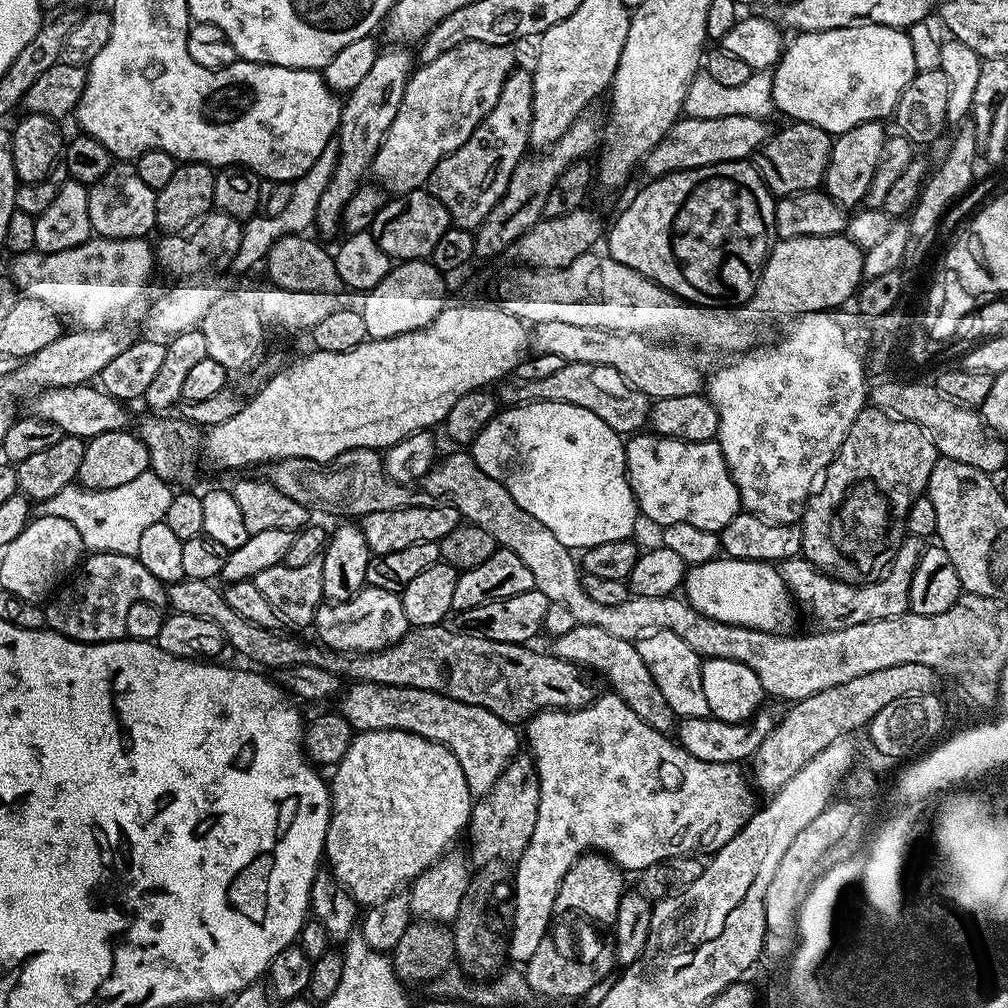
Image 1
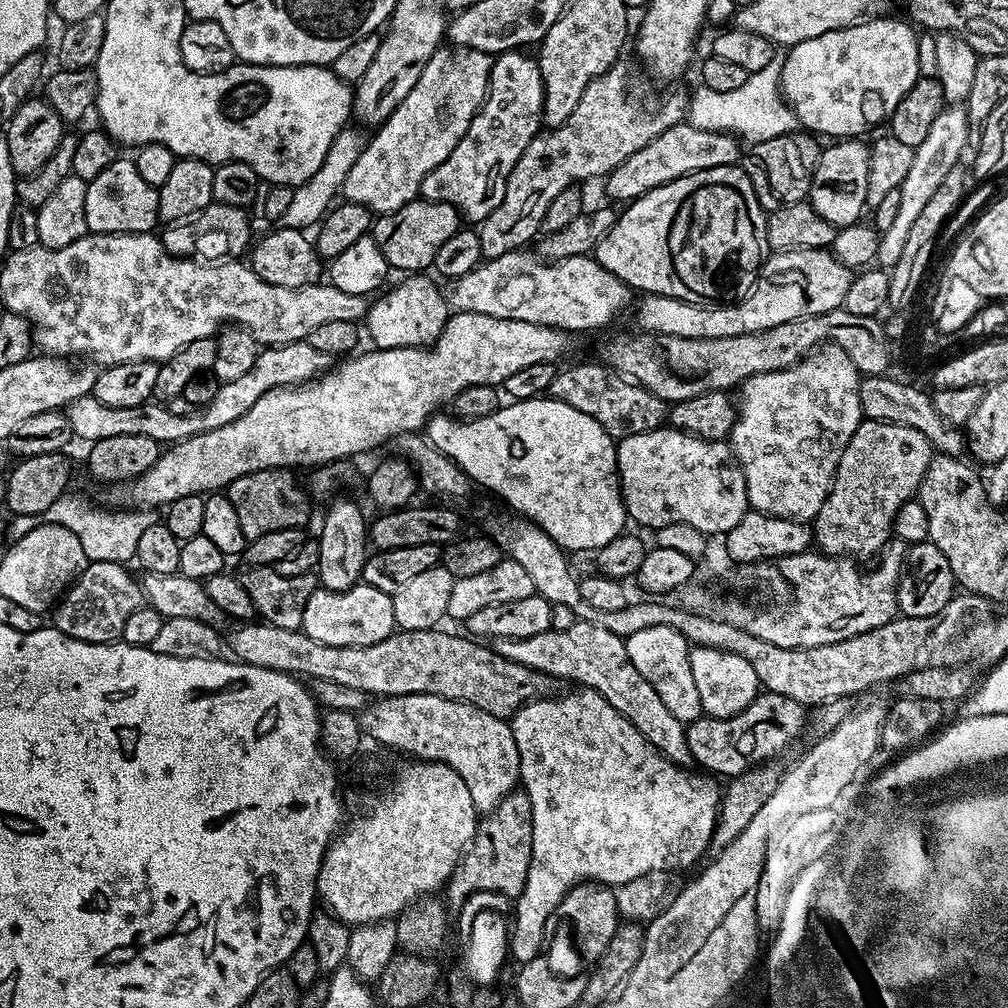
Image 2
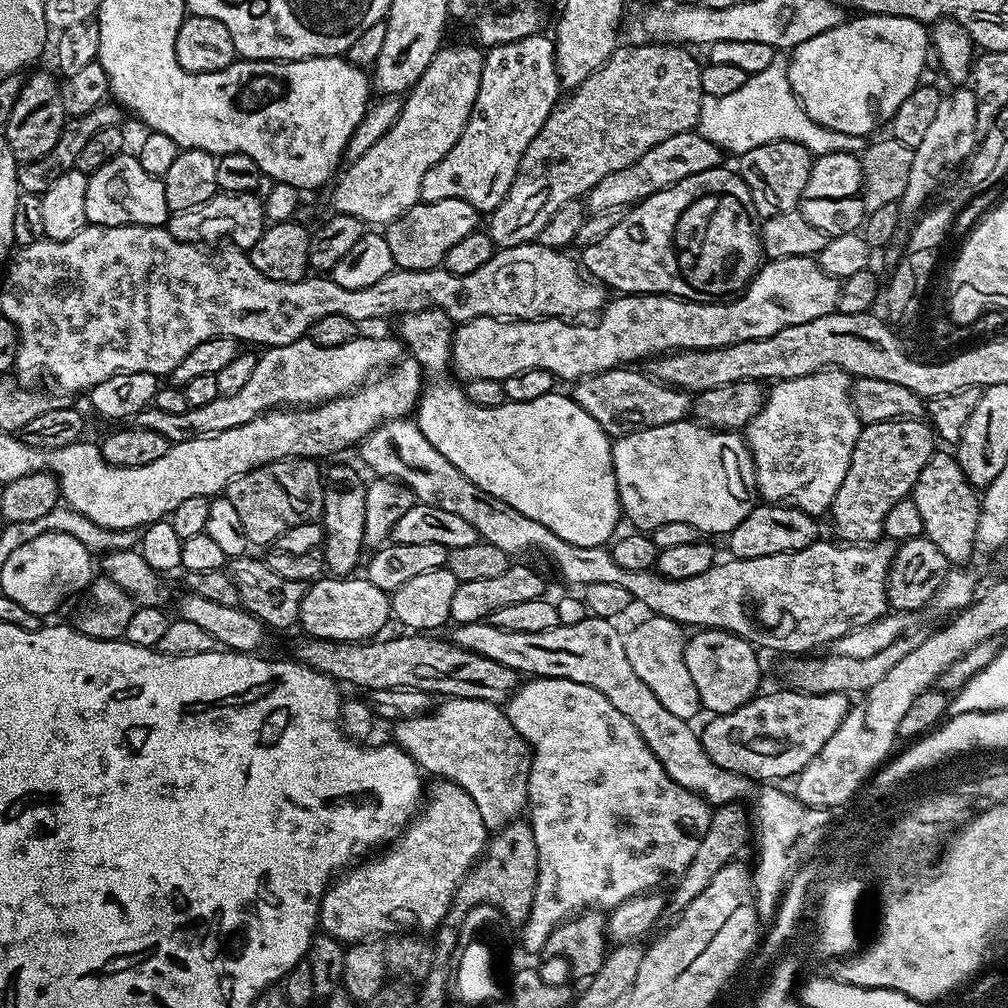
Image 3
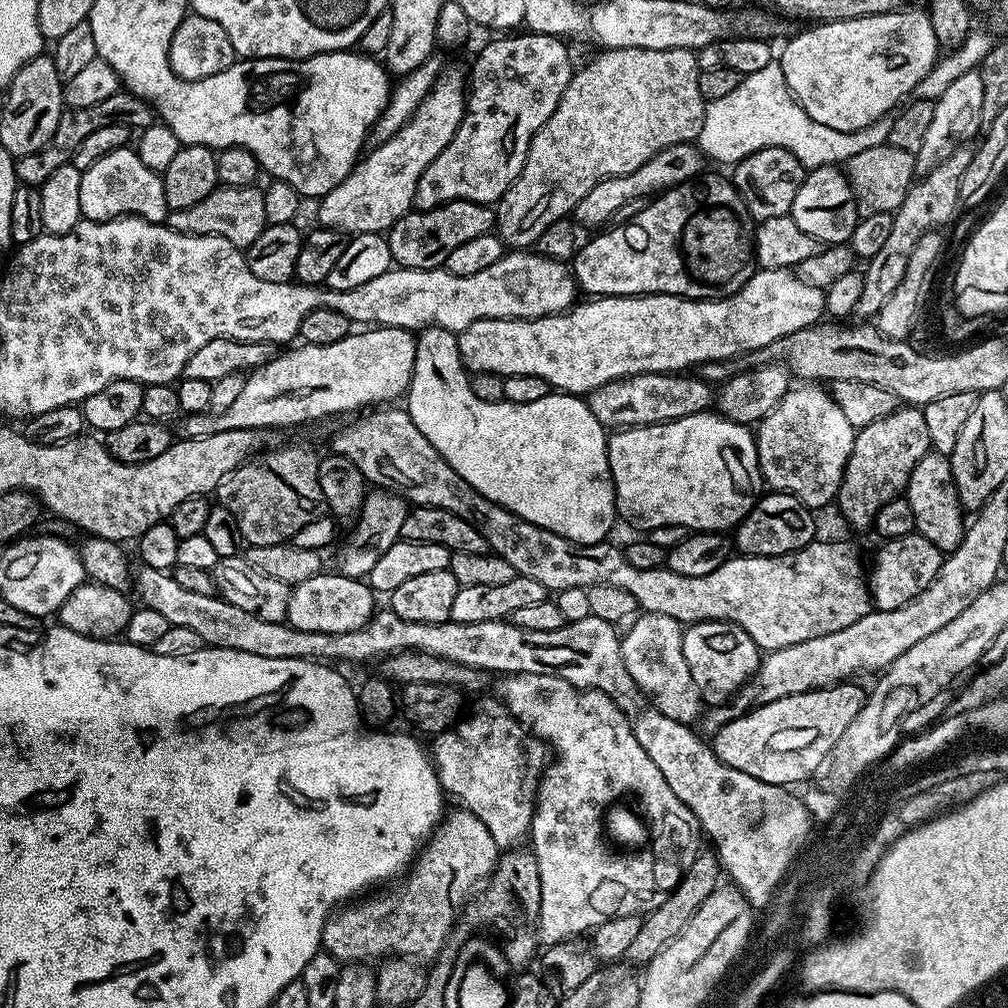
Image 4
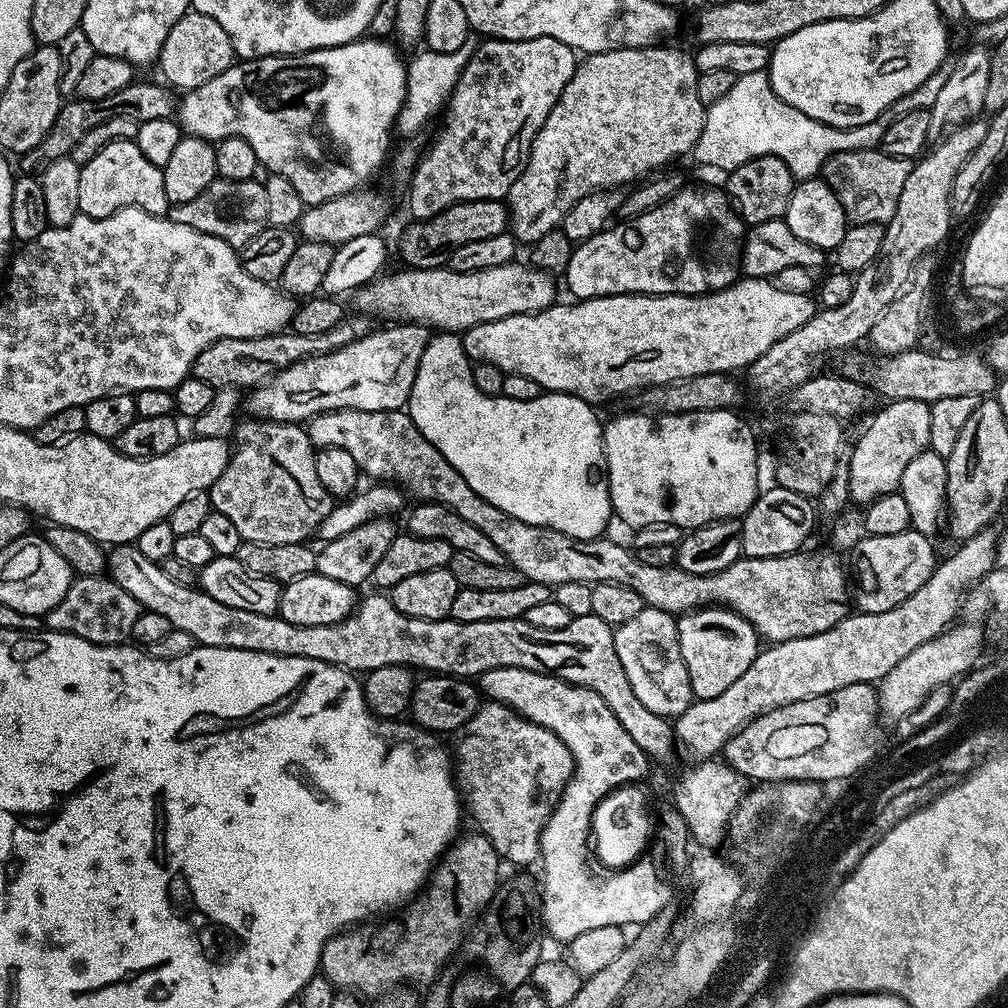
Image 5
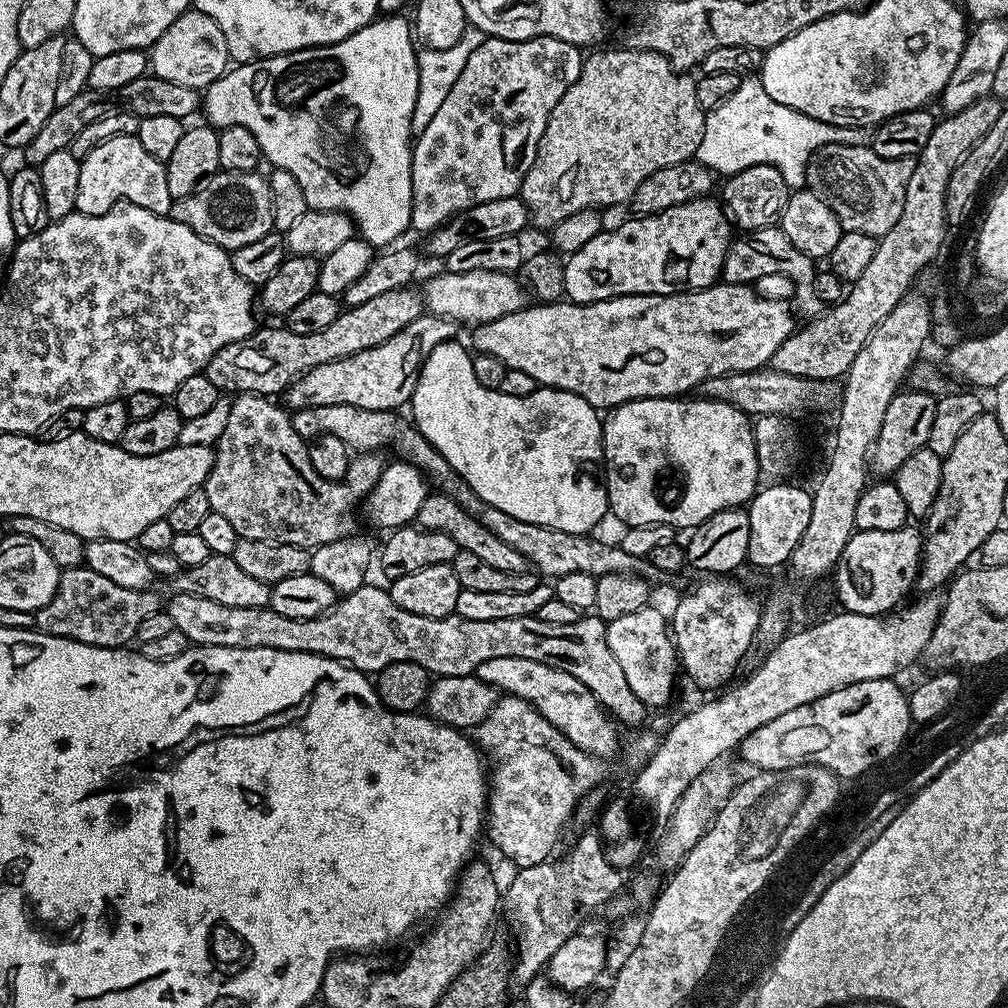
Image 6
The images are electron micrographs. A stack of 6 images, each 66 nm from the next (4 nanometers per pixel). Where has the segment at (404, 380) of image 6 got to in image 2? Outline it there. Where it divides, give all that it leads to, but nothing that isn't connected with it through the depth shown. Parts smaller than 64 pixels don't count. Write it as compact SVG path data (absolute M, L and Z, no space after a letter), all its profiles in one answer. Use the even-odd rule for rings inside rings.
M296 340L292 344L265 347L247 374L234 378L234 382L220 384L212 401L197 406L190 414L183 416L174 414L160 402L114 408L98 402L91 394L69 404L66 413L73 433L79 439L81 436L82 439L88 440L87 442L95 442L102 438L118 438L118 434L146 434L157 440L161 446L171 446L192 436L218 430L218 426L230 426L230 422L234 422L234 418L242 418L246 410L250 410L254 402L262 398L262 394L275 392L277 388L307 384L309 380L327 372L329 367L330 357L322 354L322 350L314 350L314 346L310 346L307 340Z

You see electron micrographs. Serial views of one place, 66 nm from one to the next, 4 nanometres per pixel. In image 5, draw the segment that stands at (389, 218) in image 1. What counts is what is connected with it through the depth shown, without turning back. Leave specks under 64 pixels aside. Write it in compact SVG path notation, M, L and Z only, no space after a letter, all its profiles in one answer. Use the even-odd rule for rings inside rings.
M468 200L465 204L452 204L434 214L434 218L412 220L409 225L400 236L400 256L408 268L445 267L458 246L479 242L481 238L495 238L510 228L508 205L504 200Z

